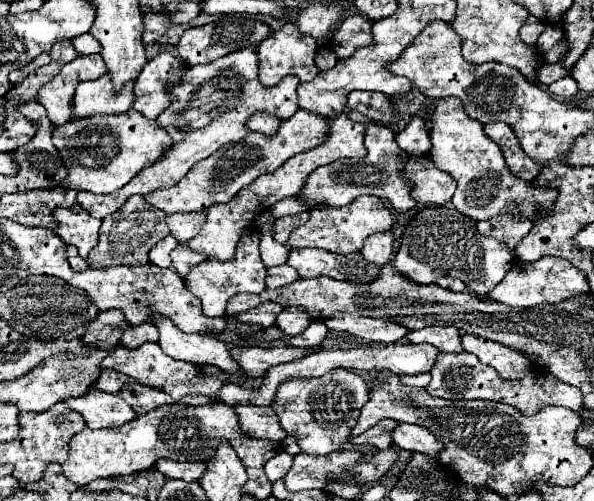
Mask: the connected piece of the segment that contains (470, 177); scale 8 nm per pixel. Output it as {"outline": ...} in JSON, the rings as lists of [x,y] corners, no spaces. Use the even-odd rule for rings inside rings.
{"outline":[[[458,98],[432,100],[428,110],[428,122],[428,132],[432,140],[430,158],[436,168],[450,174],[458,184],[452,198],[456,210],[470,216],[472,220],[488,220],[500,214],[500,210],[506,208],[510,202],[516,202],[522,216],[530,220],[538,218],[538,206],[542,206],[544,210],[552,210],[558,192],[554,188],[538,188],[532,186],[532,182],[522,182],[520,178],[516,178],[502,158],[502,150],[484,134],[482,124],[474,122],[466,114]]]}

